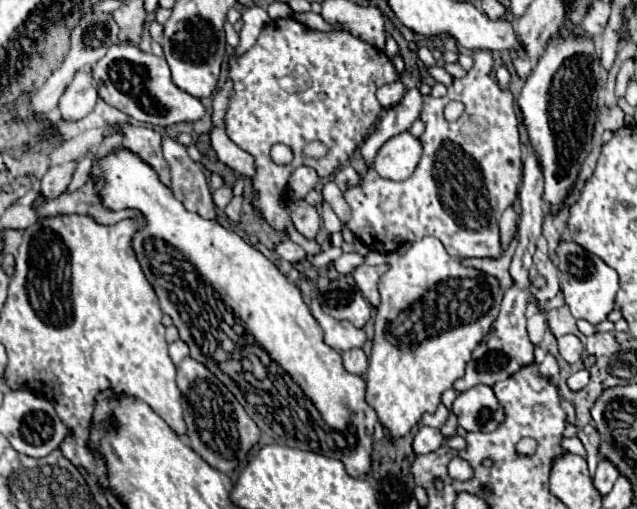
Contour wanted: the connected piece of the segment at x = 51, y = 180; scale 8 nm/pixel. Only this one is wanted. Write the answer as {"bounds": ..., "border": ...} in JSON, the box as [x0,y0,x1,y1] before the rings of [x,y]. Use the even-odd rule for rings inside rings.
{"bounds":[41,162,77,200],"border":[[[67,162],[61,166],[51,166],[47,170],[47,174],[41,178],[41,194],[51,200],[57,198],[59,194],[63,194],[71,182],[71,176],[77,168],[77,162]]]}

